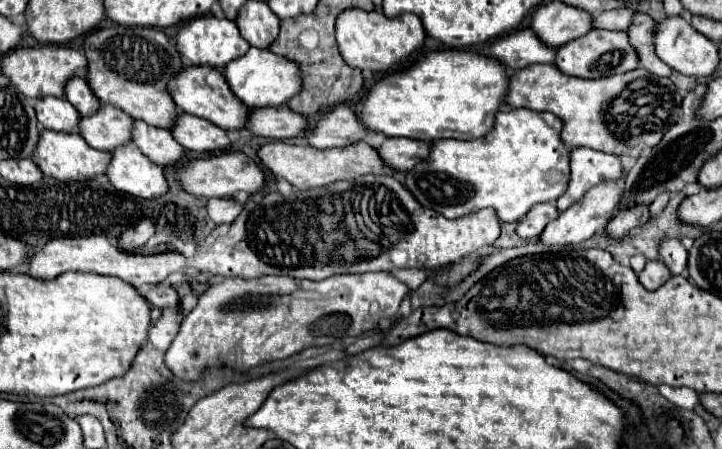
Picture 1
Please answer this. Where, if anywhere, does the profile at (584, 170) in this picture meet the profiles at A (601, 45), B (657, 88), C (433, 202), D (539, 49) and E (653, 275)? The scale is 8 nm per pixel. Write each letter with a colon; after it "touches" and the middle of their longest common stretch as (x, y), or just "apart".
A: apart
B: touches (596, 150)
C: touches (569, 178)
D: apart
E: apart

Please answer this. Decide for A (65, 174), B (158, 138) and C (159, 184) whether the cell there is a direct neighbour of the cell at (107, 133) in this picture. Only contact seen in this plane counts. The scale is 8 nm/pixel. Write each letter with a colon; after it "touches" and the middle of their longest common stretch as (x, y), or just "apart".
A: touches (90, 145)
B: touches (133, 130)
C: touches (121, 146)

